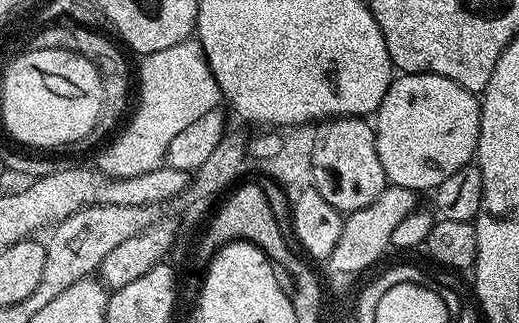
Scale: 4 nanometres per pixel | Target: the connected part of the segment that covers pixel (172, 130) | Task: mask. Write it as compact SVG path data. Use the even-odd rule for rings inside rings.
M190 38L179 42L175 46L167 46L167 50L148 53L141 64L141 93L135 106L143 106L145 112L139 111L136 107L132 109L128 117L129 125L125 128L125 133L106 150L101 156L100 171L110 178L120 178L122 176L138 176L147 174L149 170L155 170L165 164L167 146L175 139L175 134L182 132L185 125L185 114L201 112L201 104L215 104L215 78L211 74L209 64L205 61L205 55L196 39Z

